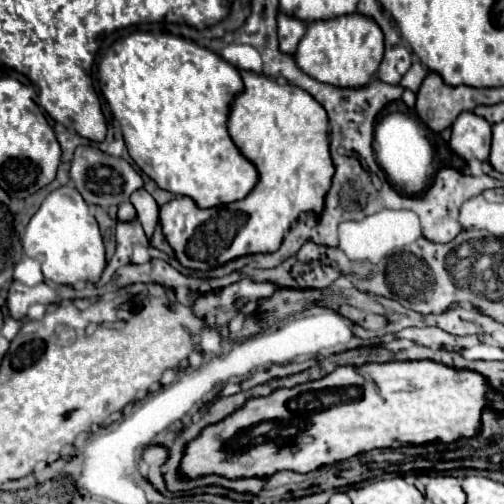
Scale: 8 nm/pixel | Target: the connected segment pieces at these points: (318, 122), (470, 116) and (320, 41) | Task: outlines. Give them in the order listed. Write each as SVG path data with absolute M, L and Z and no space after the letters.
M241 70L241 78L243 92L239 92L231 102L227 126L237 148L257 166L259 182L243 200L217 208L199 208L189 196L177 196L175 200L161 206L161 224L165 238L175 248L177 258L185 268L211 270L237 256L279 250L283 236L289 230L289 224L293 224L301 212L323 210L323 198L331 186L335 168L329 156L325 108L299 86L279 84L275 78L247 70Z
M473 112L459 114L453 122L449 146L465 160L487 160L491 150L491 124Z
M359 12L309 22L307 32L295 52L295 62L305 74L319 78L319 82L331 82L339 88L365 86L371 80L371 74L377 72L381 60L383 32L373 18L363 16Z

